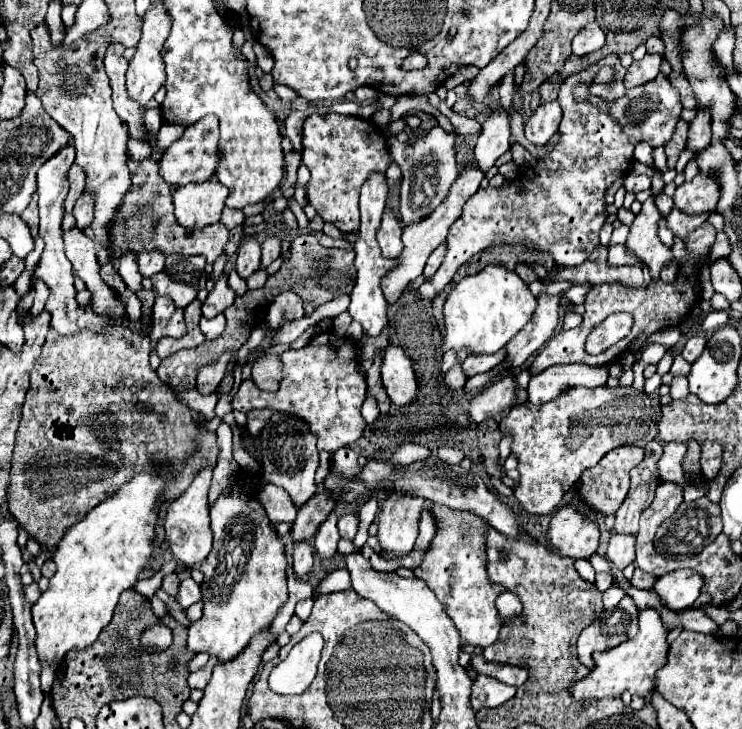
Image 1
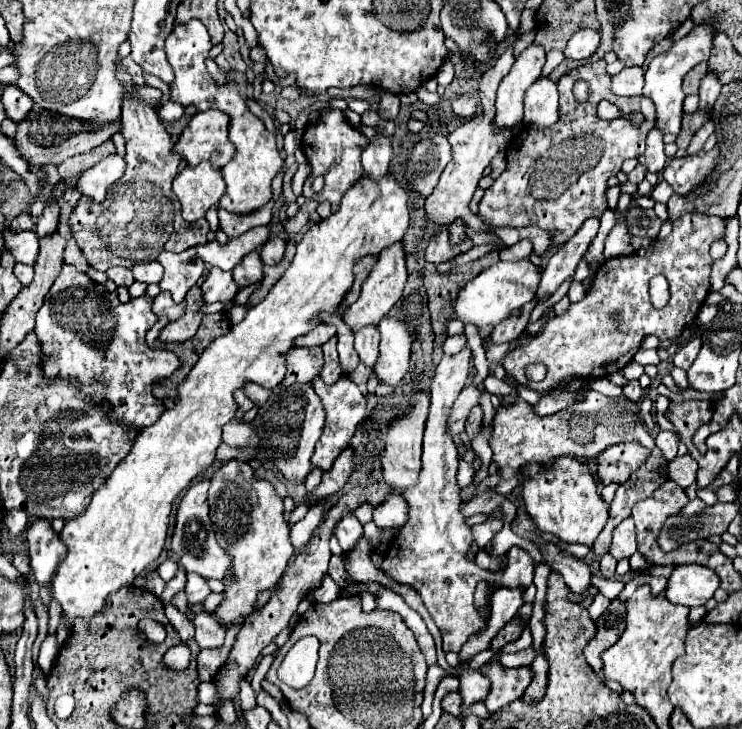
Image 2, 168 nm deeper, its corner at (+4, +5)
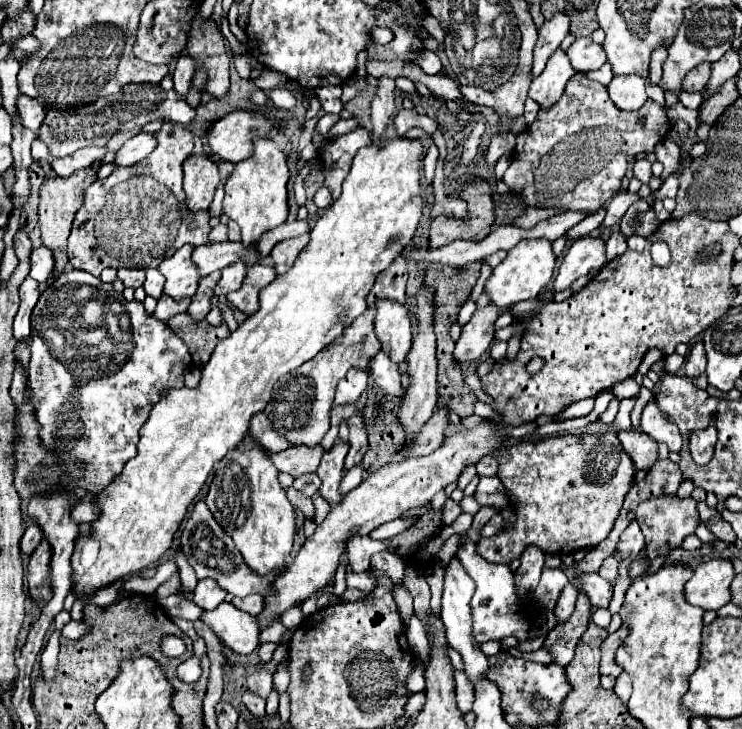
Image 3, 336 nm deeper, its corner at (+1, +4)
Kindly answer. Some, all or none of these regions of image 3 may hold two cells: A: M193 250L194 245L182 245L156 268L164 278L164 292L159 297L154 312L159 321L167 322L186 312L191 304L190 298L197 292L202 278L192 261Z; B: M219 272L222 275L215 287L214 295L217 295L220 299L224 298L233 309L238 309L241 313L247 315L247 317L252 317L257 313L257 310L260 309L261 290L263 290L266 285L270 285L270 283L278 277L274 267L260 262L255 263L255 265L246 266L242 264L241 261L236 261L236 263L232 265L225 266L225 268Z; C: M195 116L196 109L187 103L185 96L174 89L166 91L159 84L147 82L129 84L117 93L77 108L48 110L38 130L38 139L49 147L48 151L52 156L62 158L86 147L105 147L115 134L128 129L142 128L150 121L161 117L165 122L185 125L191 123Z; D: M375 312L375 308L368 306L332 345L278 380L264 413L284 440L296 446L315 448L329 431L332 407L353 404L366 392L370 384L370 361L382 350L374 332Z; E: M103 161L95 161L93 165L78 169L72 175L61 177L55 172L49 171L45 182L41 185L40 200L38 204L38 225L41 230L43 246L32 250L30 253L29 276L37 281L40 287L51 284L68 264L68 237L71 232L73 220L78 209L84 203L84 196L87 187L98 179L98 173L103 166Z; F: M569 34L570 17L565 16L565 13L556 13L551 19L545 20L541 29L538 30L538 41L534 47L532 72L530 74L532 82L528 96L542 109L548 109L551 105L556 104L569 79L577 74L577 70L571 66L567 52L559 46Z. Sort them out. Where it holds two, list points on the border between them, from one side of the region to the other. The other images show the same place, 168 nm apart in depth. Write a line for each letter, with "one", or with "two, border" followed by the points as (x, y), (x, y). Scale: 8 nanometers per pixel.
A: two, border (163, 292), (174, 298), (189, 298)
B: two, border (247, 266), (240, 286), (224, 298)
C: one
D: two, border (368, 372), (356, 367), (351, 368), (336, 384), (331, 403), (332, 406)
E: two, border (43, 246), (46, 246), (51, 251), (54, 261), (53, 271), (47, 281), (48, 283)
F: two, border (559, 47), (548, 57), (546, 65), (542, 70), (532, 78)

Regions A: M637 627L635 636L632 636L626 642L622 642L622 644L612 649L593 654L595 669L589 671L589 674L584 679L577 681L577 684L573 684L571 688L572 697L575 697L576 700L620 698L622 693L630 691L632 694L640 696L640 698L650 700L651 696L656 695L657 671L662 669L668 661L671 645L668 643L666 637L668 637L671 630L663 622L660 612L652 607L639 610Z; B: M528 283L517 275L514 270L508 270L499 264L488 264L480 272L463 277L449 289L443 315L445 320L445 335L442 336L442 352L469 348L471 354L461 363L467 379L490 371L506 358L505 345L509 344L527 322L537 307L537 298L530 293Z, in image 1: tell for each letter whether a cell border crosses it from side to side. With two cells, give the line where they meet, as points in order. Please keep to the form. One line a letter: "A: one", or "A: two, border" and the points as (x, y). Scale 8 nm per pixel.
A: one
B: two, border (504, 348), (499, 348), (495, 352), (471, 354)

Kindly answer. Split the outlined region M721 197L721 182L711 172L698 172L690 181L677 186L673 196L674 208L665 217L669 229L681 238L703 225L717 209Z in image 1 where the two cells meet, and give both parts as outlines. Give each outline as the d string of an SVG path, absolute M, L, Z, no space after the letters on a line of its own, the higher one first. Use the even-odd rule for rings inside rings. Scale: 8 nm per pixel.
M698 172L690 181L677 186L673 196L675 207L690 215L715 212L721 197L721 182L711 172Z
M678 207L672 208L672 212L665 217L669 229L675 234L675 236L680 236L681 238L689 235L691 231L694 231L698 226L703 225L710 217L711 212L701 213L698 215L690 215L684 213Z

